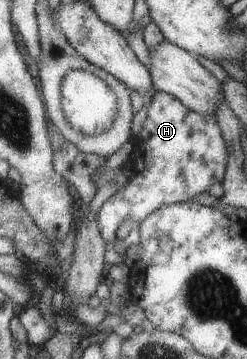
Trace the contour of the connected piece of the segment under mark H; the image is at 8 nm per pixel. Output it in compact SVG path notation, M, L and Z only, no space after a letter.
M156 91L147 109L140 136L137 137L137 158L131 160L133 177L129 183L119 187L109 196L96 212L99 232L102 239L108 243L115 239L115 230L124 220L134 221L138 225L140 220L152 210L160 206L182 203L193 200L198 194L205 193L211 184L221 182L226 167L226 148L221 138L220 126L213 115L200 115L190 111L177 98L163 91Z

